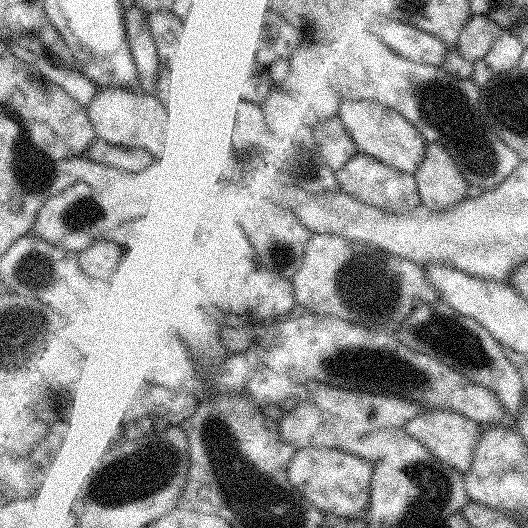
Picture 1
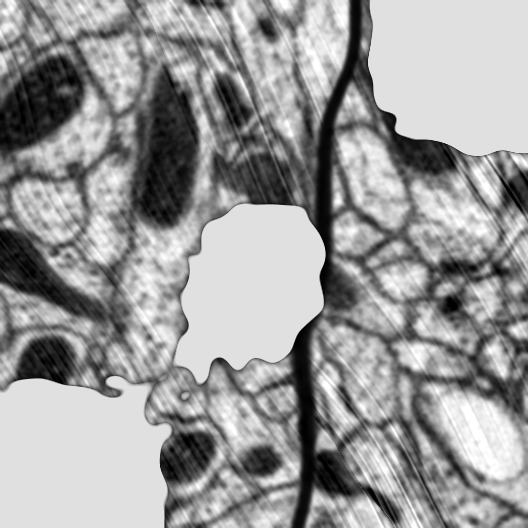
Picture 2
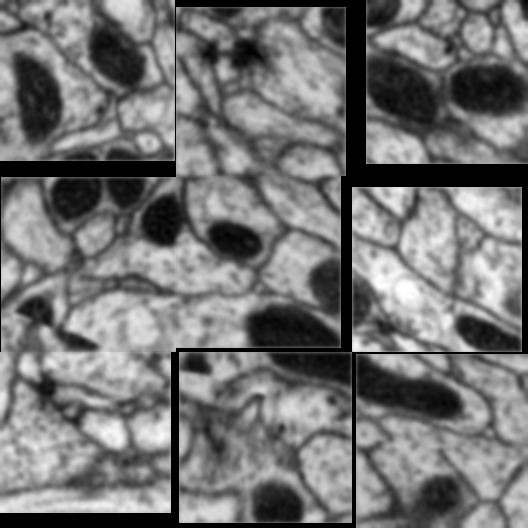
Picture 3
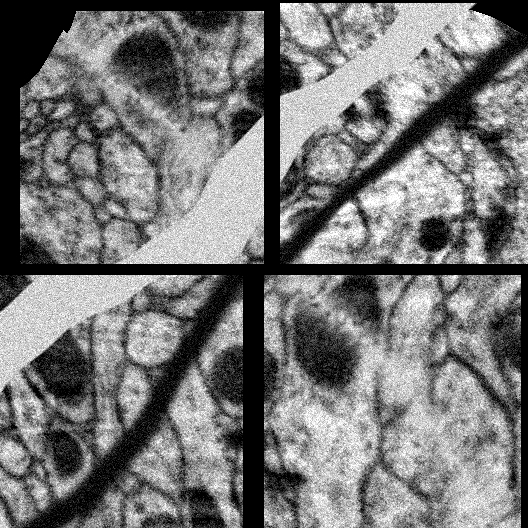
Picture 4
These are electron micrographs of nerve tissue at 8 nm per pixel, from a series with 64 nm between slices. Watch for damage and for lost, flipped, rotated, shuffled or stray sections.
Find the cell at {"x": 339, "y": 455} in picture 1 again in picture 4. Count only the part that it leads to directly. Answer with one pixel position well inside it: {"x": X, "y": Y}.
{"x": 473, "y": 426}

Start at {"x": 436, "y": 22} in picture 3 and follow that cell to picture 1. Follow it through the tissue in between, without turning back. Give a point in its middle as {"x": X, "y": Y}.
{"x": 477, "y": 41}

